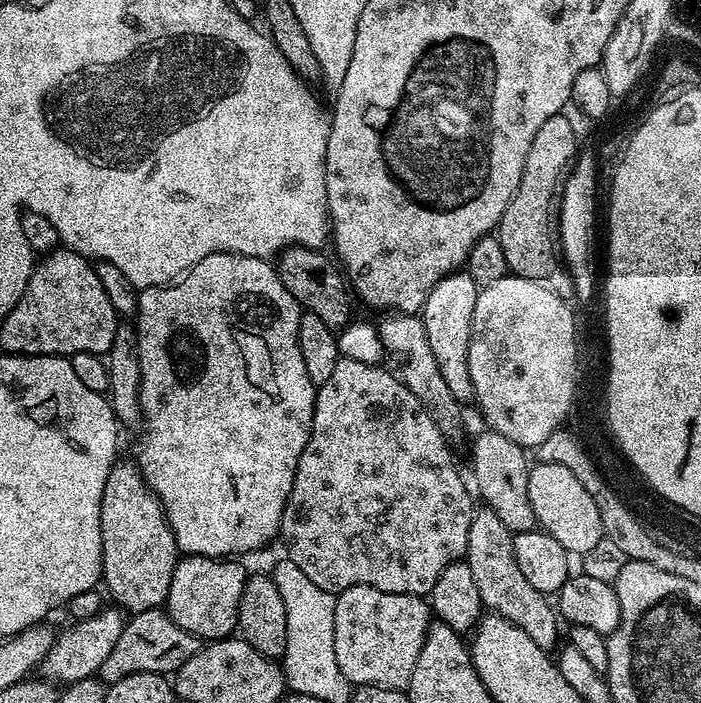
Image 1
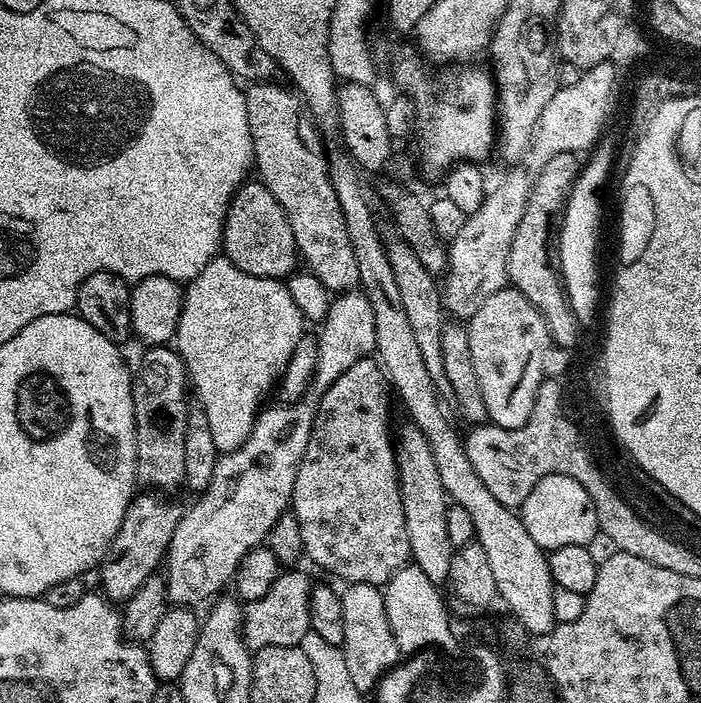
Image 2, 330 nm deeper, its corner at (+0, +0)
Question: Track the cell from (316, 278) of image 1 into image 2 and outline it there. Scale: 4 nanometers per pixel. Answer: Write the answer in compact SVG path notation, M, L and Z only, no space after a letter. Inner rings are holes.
M245 182L236 189L224 219L224 239L222 255L238 270L246 274L254 274L258 278L270 278L283 281L297 271L298 253L294 242L294 230L290 230L290 218L286 218L286 210L270 194L270 190L262 182Z

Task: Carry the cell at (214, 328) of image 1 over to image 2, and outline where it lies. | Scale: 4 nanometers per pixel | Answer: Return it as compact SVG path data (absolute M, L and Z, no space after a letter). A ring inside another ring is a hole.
M217 254L194 279L187 281L182 295L184 301L174 347L184 360L195 399L196 396L200 399L197 401L204 409L206 422L210 422L210 434L214 434L217 453L232 452L246 442L265 403L263 400L271 388L273 391L277 387L285 366L290 362L290 354L294 354L294 346L298 346L301 336L305 335L306 321L281 281L246 274L222 254Z

